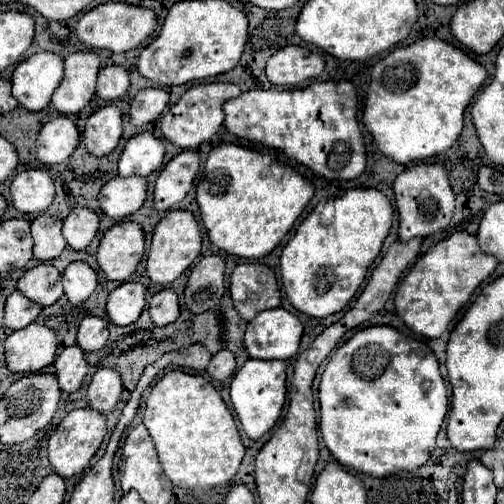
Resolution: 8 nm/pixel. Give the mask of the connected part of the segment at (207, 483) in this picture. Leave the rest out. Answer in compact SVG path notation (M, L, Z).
M184 371L166 373L146 399L144 425L148 427L168 479L178 487L208 489L228 485L244 457L238 427L216 387L202 375Z

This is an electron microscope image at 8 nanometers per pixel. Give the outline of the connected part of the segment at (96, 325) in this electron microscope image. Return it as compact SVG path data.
M86 315L80 323L80 329L78 329L78 339L76 339L78 345L86 353L102 349L108 339L108 325L110 325L110 321L106 317Z

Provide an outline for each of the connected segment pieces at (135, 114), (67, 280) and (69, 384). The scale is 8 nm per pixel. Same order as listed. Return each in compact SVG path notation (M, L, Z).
M142 89L130 103L130 123L144 127L154 123L166 109L170 95L166 89Z
M74 261L62 273L62 283L64 283L64 293L70 299L70 303L82 303L96 289L98 275L88 263Z
M78 345L64 347L64 349L60 349L58 357L54 359L54 369L56 369L62 391L72 393L82 385L82 381L88 373L86 353Z

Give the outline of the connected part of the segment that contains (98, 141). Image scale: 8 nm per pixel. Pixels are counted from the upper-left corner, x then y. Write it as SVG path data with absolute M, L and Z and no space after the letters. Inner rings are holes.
M104 105L88 117L84 127L84 143L92 155L104 157L112 153L120 137L122 137L122 111L116 105Z

